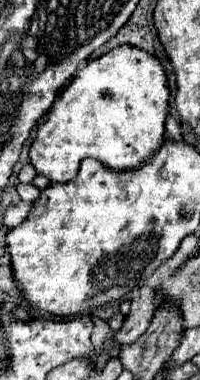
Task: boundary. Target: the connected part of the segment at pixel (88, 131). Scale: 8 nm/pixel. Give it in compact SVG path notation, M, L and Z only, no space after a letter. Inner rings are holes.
M122 44L78 66L68 86L54 100L48 120L38 126L38 134L30 146L30 162L36 168L36 172L46 176L50 182L72 180L78 174L80 162L84 158L94 158L116 172L136 170L144 162L148 162L164 144L164 124L170 108L168 102L170 88L162 62L146 50Z

